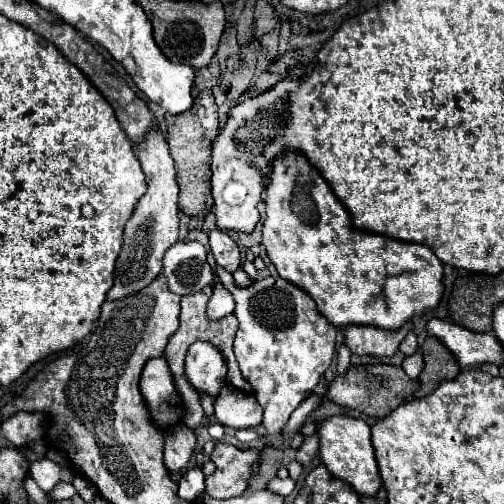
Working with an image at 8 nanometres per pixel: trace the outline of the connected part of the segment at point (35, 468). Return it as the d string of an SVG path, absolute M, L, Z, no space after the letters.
M42 456L30 464L30 476L44 492L50 492L60 482L72 482L72 468L60 466L48 456Z

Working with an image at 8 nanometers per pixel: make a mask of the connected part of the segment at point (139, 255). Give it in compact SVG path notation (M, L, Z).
M150 128L142 138L142 144L136 144L138 160L146 174L148 190L138 200L130 220L124 226L124 242L116 260L114 286L108 290L108 300L124 298L132 292L146 288L162 272L164 252L178 242L178 184L174 172L174 160L168 152L168 144L158 128Z

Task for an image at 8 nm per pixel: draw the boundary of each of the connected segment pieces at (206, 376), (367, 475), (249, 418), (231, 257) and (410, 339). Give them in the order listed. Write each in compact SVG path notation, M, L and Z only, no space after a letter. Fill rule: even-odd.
M194 342L190 348L188 348L188 354L186 354L186 376L190 380L190 384L198 390L198 392L208 392L210 396L216 396L216 392L226 384L226 362L224 362L224 356L220 354L220 350L210 344L210 342Z
M332 416L322 420L316 426L316 434L320 440L320 460L322 464L340 480L348 482L358 494L374 496L380 490L380 474L374 458L374 448L370 440L370 426L362 418L352 418L352 416Z
M224 386L214 398L214 414L222 426L254 428L262 422L262 408L254 394Z
M222 230L210 232L210 252L218 266L226 272L234 272L240 268L240 250L236 242Z
M410 331L406 338L401 342L399 346L399 351L401 351L405 356L410 356L418 350L417 336L413 331Z

